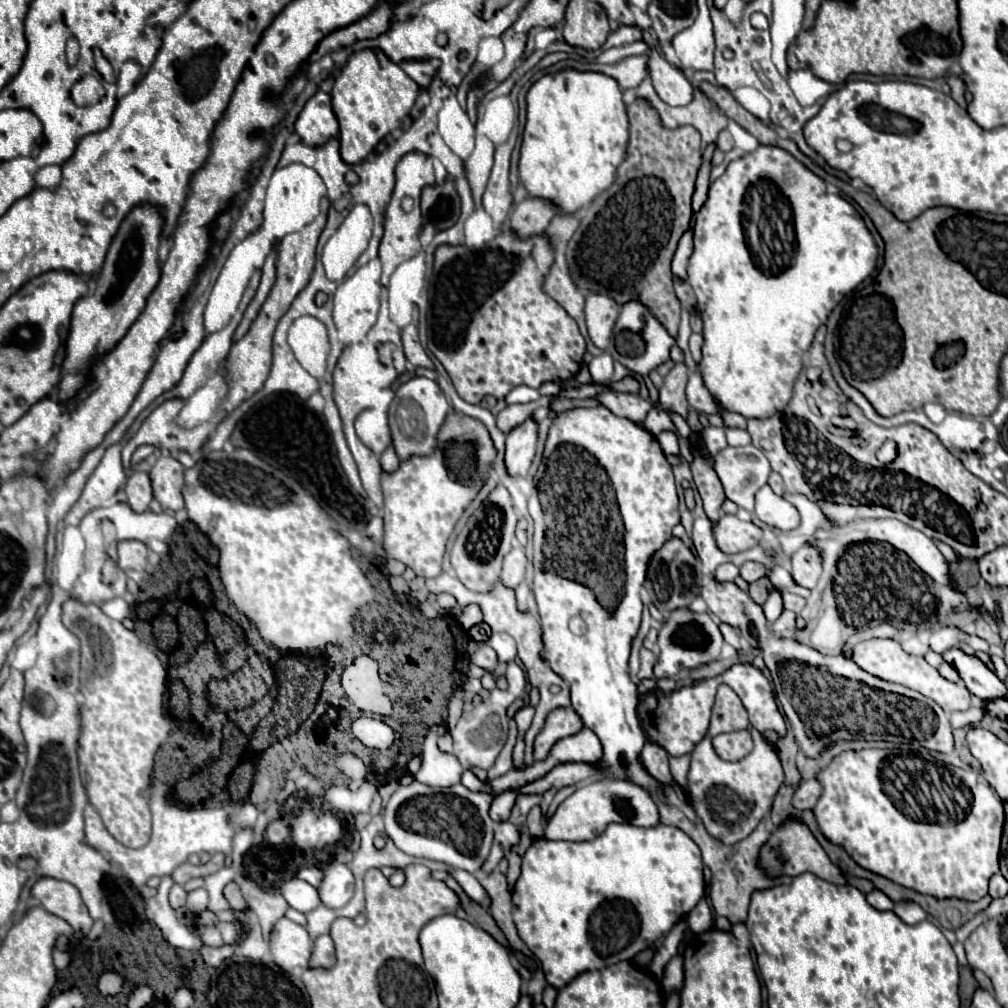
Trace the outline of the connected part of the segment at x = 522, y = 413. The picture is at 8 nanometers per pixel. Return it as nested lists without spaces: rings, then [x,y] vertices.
[[[525,403],[525,405],[509,405],[497,415],[497,425],[503,433],[509,433],[515,425],[523,423],[541,403]]]

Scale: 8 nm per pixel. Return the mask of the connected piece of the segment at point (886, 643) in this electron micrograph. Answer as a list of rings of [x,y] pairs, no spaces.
[[[873,639],[873,641],[861,641],[853,647],[853,653],[851,653],[851,659],[865,671],[873,673],[875,677],[879,679],[885,679],[885,681],[891,681],[891,683],[901,683],[909,689],[915,689],[919,691],[921,695],[933,699],[943,711],[951,713],[951,711],[967,711],[971,701],[969,701],[969,691],[961,685],[955,685],[951,681],[947,681],[945,677],[939,675],[937,669],[933,669],[923,657],[915,657],[915,655],[909,655],[901,649],[899,641],[893,641],[893,639]]]

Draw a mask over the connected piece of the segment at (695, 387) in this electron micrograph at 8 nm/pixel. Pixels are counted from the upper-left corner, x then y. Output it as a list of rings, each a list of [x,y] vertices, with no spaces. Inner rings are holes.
[[[691,373],[689,375],[689,383],[687,383],[687,401],[689,405],[697,411],[697,413],[719,413],[719,407],[715,403],[715,399],[711,397],[711,393],[707,391],[707,387],[701,381],[699,373]]]

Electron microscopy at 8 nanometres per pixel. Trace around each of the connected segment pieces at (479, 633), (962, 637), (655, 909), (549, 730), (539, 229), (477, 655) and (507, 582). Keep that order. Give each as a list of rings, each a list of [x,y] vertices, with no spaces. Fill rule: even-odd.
[[[479,623],[479,625],[475,625],[475,627],[469,629],[469,635],[471,635],[473,641],[483,643],[483,641],[487,641],[491,637],[491,627],[487,623]]]
[[[943,627],[939,631],[935,631],[929,639],[929,647],[935,651],[935,653],[943,653],[951,647],[961,647],[963,643],[971,645],[973,649],[979,649],[979,651],[987,651],[987,643],[983,639],[979,639],[977,635],[971,635],[971,633],[965,633],[957,627]]]
[[[611,823],[593,841],[551,841],[533,839],[523,855],[521,875],[513,887],[513,921],[519,937],[541,961],[549,985],[561,989],[579,973],[603,969],[619,961],[631,961],[639,951],[651,947],[659,937],[689,915],[705,893],[701,851],[693,839],[677,827],[631,827]]]
[[[557,707],[555,711],[551,711],[545,719],[543,729],[539,731],[539,735],[535,737],[535,745],[533,745],[533,759],[535,761],[543,761],[551,747],[569,735],[575,735],[583,729],[583,721],[579,719],[577,711],[573,707]]]
[[[527,197],[515,207],[509,221],[509,229],[519,239],[529,239],[533,235],[543,233],[549,221],[555,217],[555,213],[557,213],[557,207],[551,205],[549,201]]]
[[[479,645],[479,649],[471,655],[471,663],[473,665],[477,665],[477,667],[481,667],[481,669],[485,669],[485,671],[489,671],[489,673],[493,673],[495,671],[495,667],[497,667],[497,653],[489,647],[489,645]]]
[[[521,547],[511,549],[511,553],[505,555],[503,561],[503,573],[501,573],[501,583],[509,589],[515,589],[523,579],[525,579],[525,565],[527,557]]]

